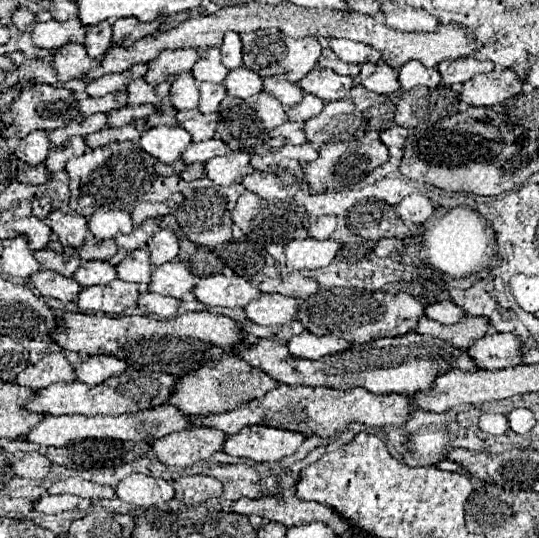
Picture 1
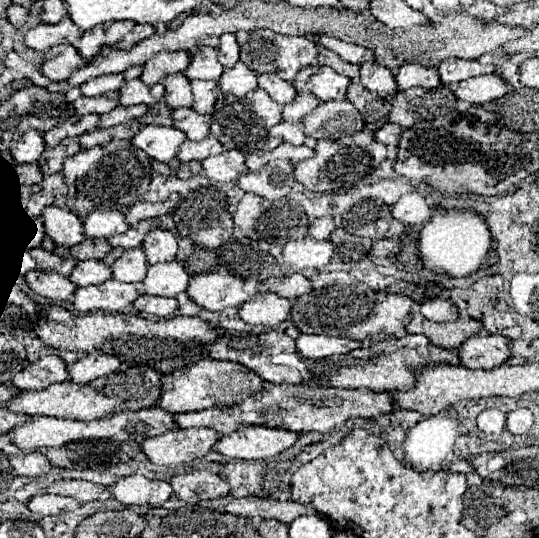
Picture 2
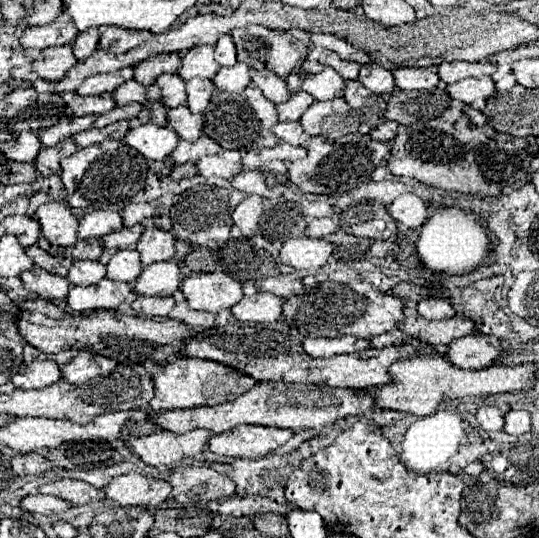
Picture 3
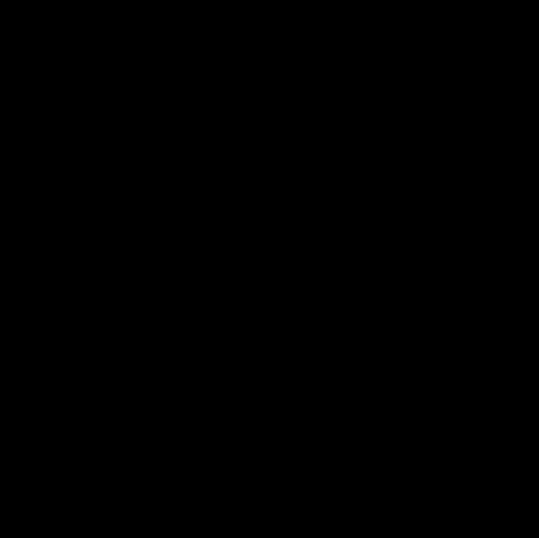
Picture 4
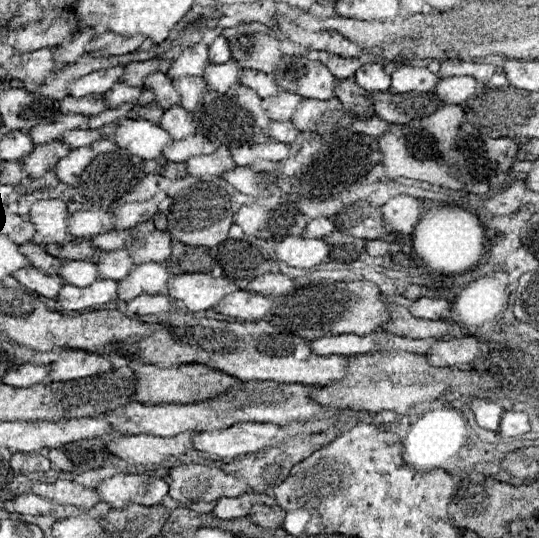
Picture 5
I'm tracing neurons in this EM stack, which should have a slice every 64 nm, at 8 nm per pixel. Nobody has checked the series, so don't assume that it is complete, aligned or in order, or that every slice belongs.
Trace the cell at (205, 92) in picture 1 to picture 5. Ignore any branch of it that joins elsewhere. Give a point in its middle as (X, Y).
(189, 87)

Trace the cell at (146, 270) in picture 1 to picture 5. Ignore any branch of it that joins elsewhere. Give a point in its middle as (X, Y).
(114, 266)

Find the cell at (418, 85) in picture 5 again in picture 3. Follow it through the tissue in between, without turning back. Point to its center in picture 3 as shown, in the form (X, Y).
(407, 79)

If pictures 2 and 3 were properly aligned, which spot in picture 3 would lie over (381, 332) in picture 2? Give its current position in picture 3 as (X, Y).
(381, 332)

